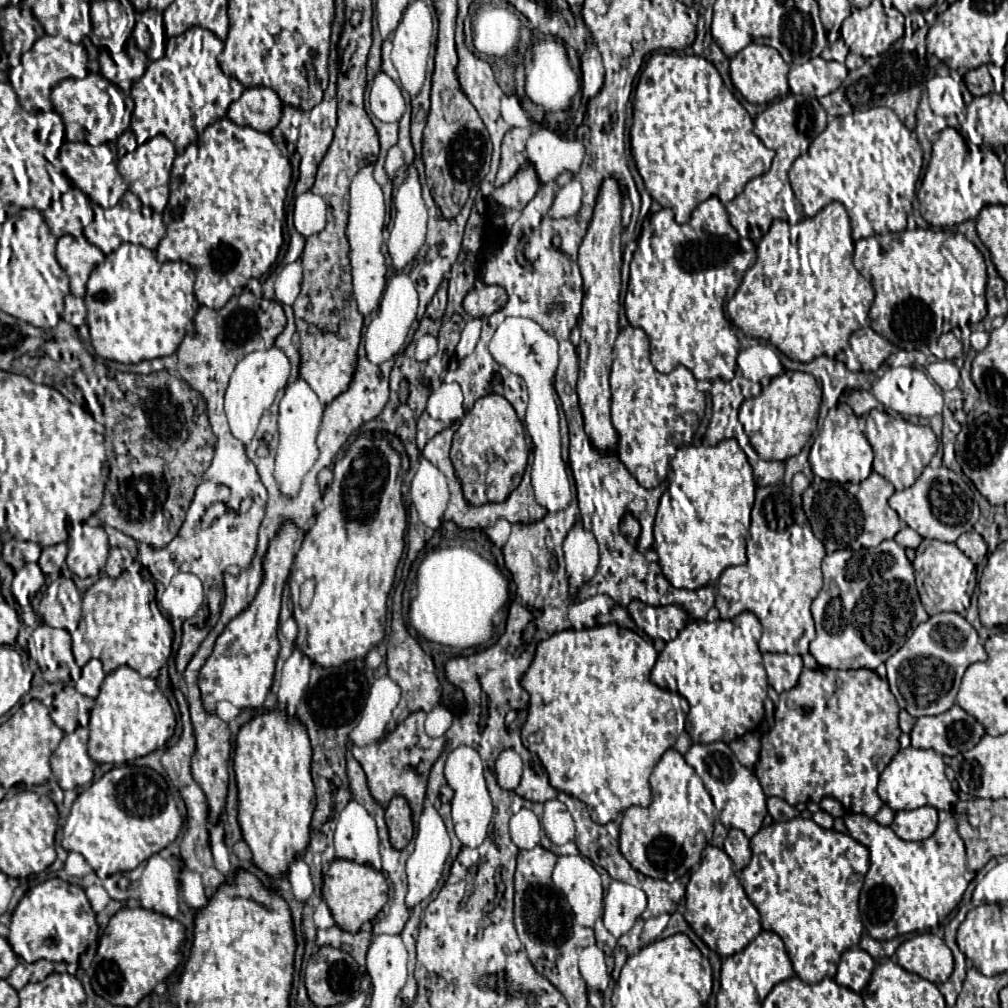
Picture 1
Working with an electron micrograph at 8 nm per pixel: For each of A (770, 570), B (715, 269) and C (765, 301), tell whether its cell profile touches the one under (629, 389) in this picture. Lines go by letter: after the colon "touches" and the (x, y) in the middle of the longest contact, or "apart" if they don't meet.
A: apart
B: touches (650, 358)
C: apart

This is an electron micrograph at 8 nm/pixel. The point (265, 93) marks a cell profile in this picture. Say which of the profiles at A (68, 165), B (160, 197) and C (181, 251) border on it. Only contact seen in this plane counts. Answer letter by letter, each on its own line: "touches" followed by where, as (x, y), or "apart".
A: apart
B: apart
C: touches (247, 125)

